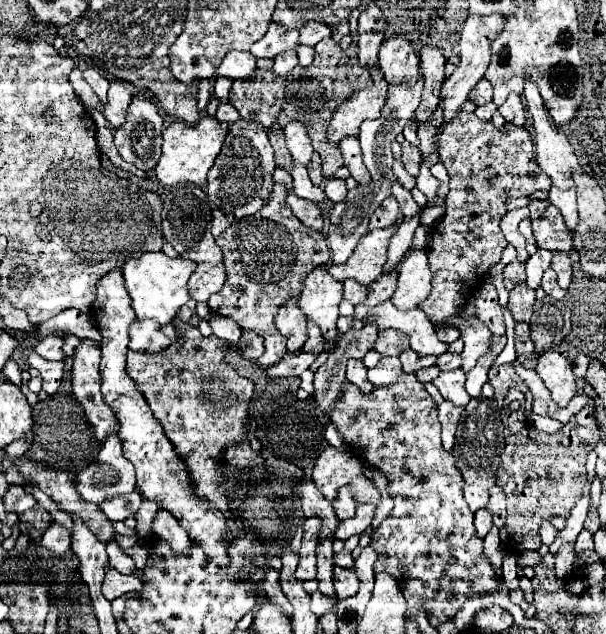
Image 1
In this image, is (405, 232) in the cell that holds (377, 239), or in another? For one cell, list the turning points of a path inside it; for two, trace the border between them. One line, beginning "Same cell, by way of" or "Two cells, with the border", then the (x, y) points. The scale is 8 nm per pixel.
Two cells, with the border (383, 272), (384, 266), (387, 262), (387, 251), (390, 243), (390, 238), (398, 231), (400, 224), (402, 224), (403, 222), (402, 217)

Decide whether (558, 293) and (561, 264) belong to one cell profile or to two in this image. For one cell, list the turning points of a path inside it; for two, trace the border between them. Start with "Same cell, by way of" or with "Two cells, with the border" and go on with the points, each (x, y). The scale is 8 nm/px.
Two cells, with the border (551, 267), (552, 270), (554, 270), (554, 272), (556, 273), (557, 281), (560, 285), (560, 288), (563, 288), (566, 291)

